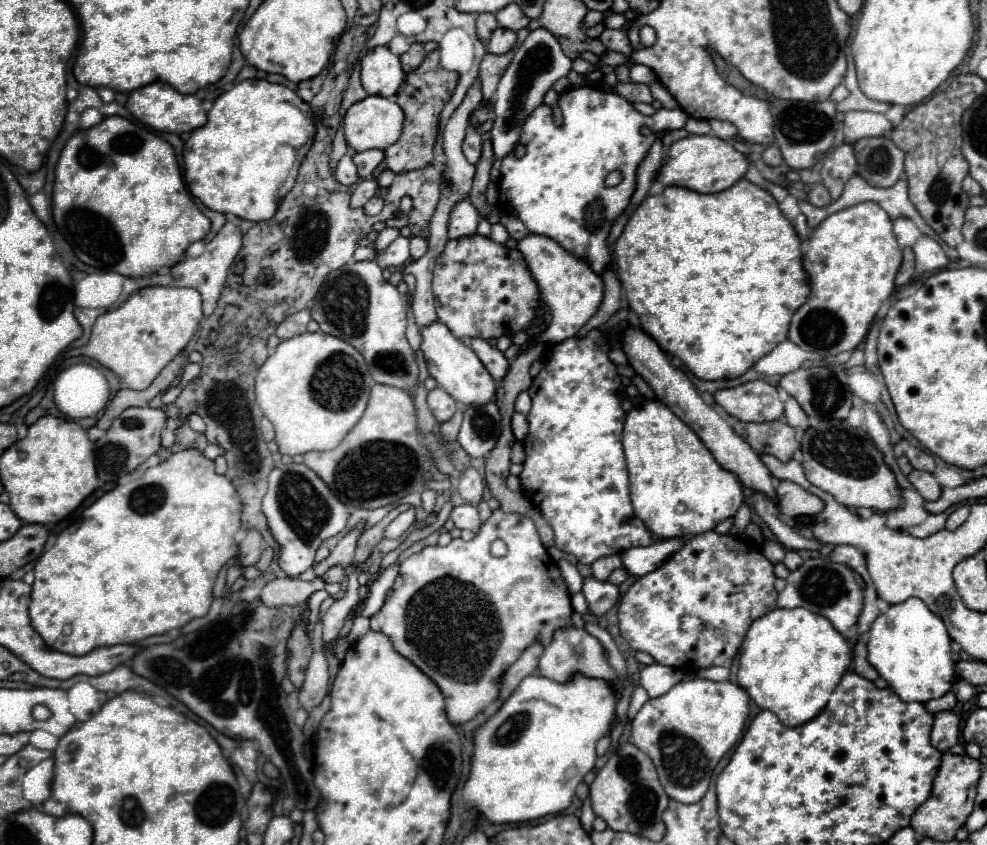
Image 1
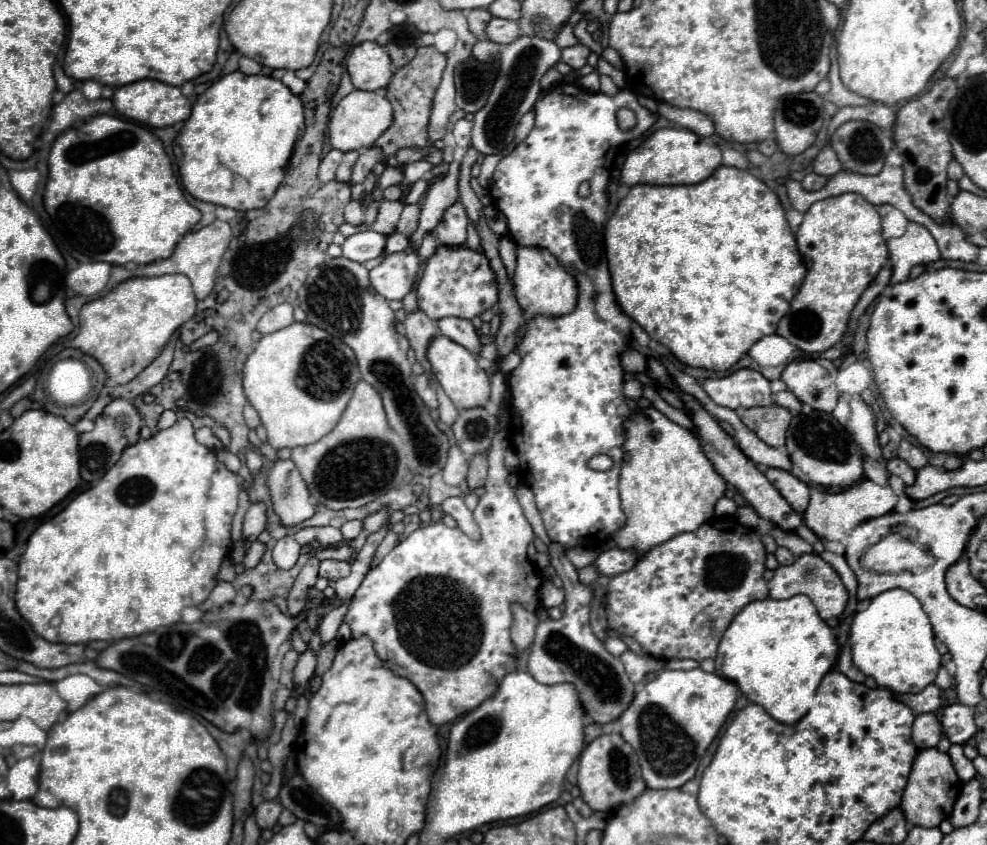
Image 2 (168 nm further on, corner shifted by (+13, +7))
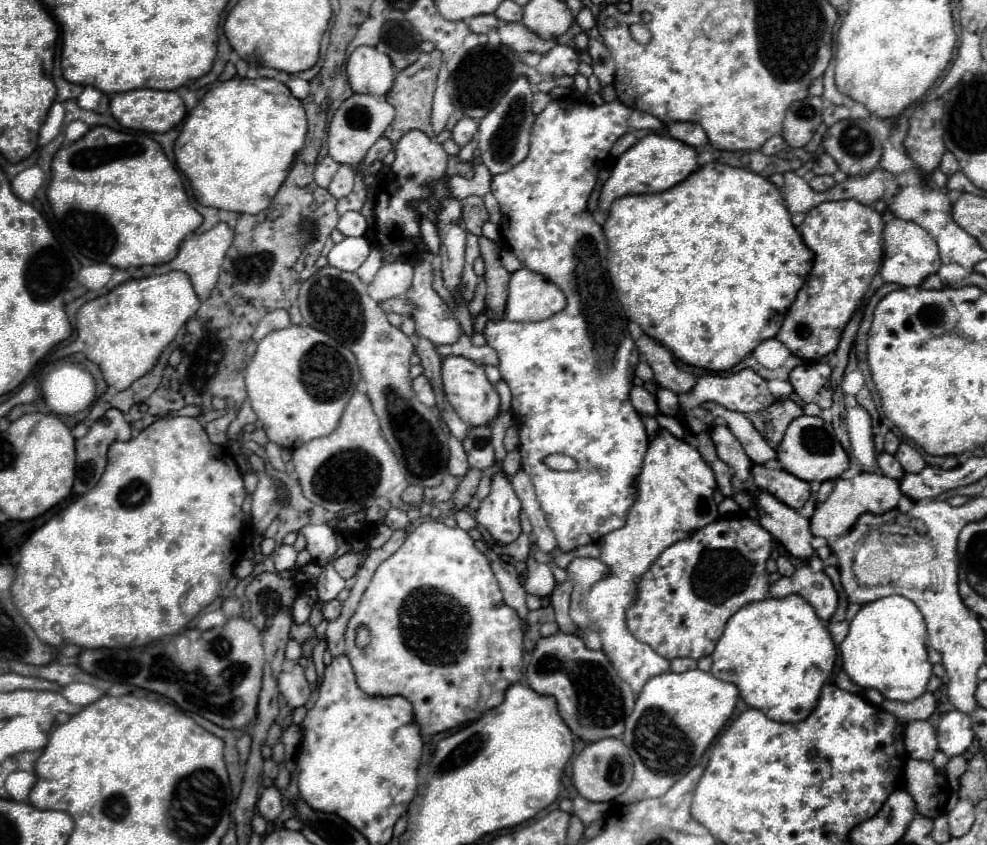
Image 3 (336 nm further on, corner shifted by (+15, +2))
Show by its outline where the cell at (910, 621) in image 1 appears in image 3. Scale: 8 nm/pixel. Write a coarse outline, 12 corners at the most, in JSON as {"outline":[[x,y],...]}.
{"outline":[[914,602],[864,604],[840,644],[860,688],[910,702],[932,664]]}

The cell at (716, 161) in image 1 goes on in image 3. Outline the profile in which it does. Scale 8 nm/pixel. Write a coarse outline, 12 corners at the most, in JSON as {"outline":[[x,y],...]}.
{"outline":[[648,134],[616,160],[598,210],[664,192],[698,168],[696,150]]}

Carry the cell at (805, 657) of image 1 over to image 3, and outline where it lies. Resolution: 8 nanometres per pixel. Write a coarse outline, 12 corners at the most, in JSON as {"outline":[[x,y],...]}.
{"outline":[[804,598],[728,618],[710,674],[802,722],[836,646]]}

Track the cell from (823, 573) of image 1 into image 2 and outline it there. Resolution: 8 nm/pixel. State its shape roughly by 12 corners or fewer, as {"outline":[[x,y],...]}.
{"outline":[[816,553],[780,565],[772,599],[806,595],[824,621],[842,615],[846,587]]}

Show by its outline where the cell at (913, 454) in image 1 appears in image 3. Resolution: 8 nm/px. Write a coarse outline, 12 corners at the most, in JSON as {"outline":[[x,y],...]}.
{"outline":[[906,444],[898,446],[896,460],[904,472],[920,472],[926,466],[918,450]]}

